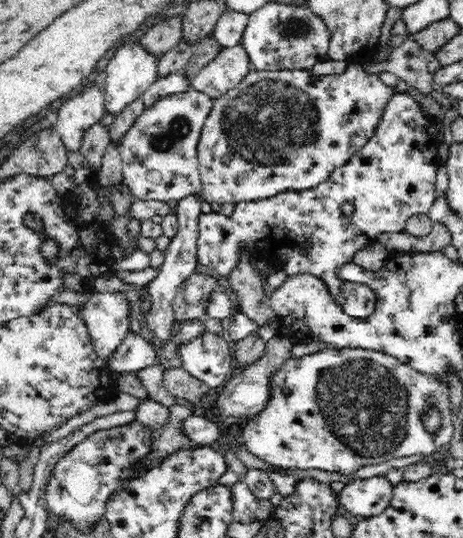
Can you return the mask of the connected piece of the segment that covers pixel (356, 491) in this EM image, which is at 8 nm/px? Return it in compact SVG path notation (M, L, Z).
M383 475L357 478L339 492L339 506L351 516L373 518L387 509L393 491L394 486Z

